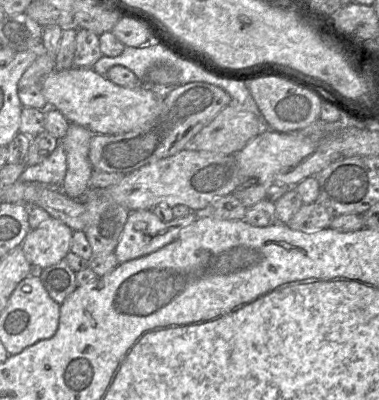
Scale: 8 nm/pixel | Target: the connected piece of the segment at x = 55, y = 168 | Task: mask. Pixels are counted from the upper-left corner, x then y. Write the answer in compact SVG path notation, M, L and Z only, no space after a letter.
M59 143L52 154L41 163L34 166L27 166L18 181L25 183L41 183L41 185L58 187L61 190L66 172L66 153L63 146Z

